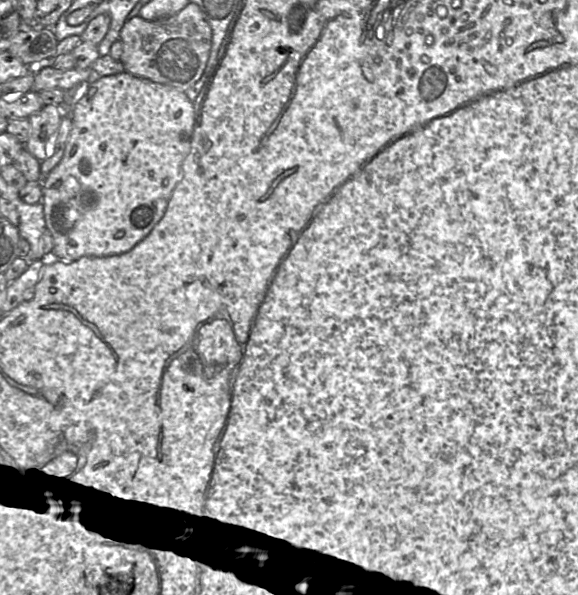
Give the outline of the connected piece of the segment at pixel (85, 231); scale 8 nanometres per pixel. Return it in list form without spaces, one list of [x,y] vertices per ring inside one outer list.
[[[127,71],[100,78],[89,84],[85,95],[73,106],[71,111],[72,129],[66,143],[61,161],[42,182],[42,200],[46,228],[53,238],[53,251],[50,258],[62,261],[76,261],[83,257],[106,257],[122,255],[143,241],[165,214],[173,192],[182,175],[182,166],[190,152],[194,127],[194,104],[186,94],[172,86],[153,82],[129,74]]]

